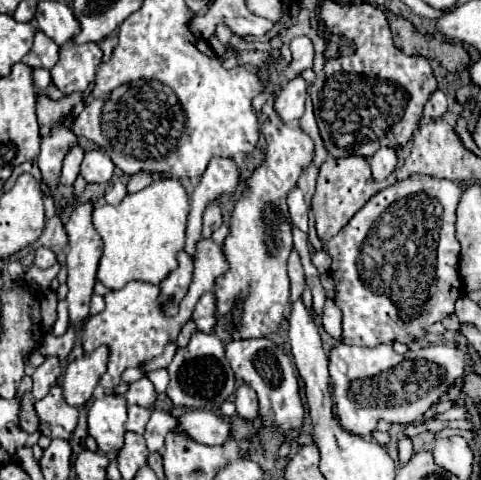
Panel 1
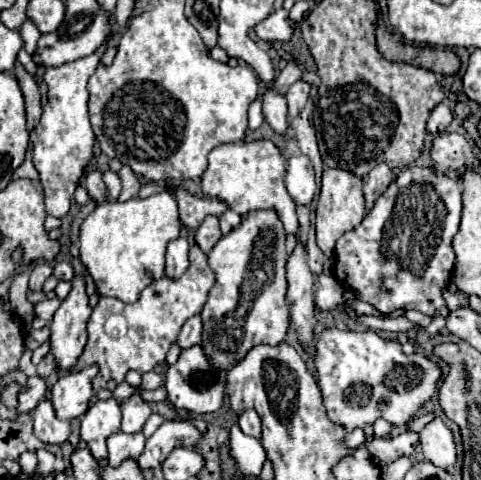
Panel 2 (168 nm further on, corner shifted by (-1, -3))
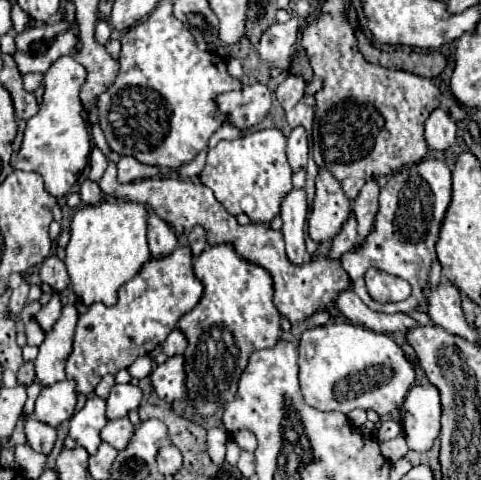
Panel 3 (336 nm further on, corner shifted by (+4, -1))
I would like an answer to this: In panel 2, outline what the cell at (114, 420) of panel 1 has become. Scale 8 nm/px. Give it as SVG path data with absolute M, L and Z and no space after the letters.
M114 398L94 402L80 422L80 438L88 444L96 460L108 456L106 438L120 430L120 406Z

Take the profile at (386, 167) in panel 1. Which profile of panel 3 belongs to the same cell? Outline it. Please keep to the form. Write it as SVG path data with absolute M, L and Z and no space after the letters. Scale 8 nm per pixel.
M371 176L371 180L367 180L367 184L361 188L361 192L353 204L353 212L357 218L357 232L361 238L365 238L371 230L373 218L379 208L377 196L379 196L379 182L377 182L377 176Z

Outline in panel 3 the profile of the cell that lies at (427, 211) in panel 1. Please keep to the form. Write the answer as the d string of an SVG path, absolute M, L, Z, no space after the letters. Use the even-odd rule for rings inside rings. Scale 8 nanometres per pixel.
M421 160L419 164L413 164L413 166L407 166L399 172L395 172L391 176L391 180L381 188L381 194L379 194L379 212L375 216L375 222L373 222L373 228L371 232L367 234L367 238L363 242L359 242L355 246L355 250L349 250L341 256L341 264L343 264L343 270L349 274L351 282L353 282L353 290L357 292L357 296L375 312L411 312L411 310L417 310L417 312L427 312L427 296L425 296L425 288L429 286L429 272L431 272L431 264L437 260L437 252L435 252L435 244L439 240L439 230L441 230L441 224L443 224L443 216L447 214L447 208L451 204L451 170L447 168L445 162L439 162L439 160ZM369 266L375 266L387 274L395 274L399 278L405 278L411 286L413 286L413 292L407 300L401 300L401 302L395 302L395 304L379 304L379 302L373 302L365 290L365 282L363 282L363 274Z

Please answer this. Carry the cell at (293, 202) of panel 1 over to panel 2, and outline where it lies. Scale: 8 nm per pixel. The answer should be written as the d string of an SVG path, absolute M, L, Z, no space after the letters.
M292 156L288 158L288 174L286 174L286 188L292 194L296 204L310 204L316 192L314 170L308 156Z

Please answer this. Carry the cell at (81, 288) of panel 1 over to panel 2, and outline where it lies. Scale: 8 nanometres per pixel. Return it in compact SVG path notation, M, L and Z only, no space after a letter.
M76 276L74 282L72 282L72 292L60 304L60 308L56 310L56 314L52 318L52 324L50 324L50 330L52 330L52 334L50 334L50 352L56 358L56 368L70 370L76 364L78 356L82 354L82 350L86 346L86 322L88 322L90 314L92 314L92 308L88 304L84 280L80 276Z

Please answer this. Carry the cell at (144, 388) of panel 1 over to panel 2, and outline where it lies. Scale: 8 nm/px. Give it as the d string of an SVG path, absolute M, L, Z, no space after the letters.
M122 382L116 386L116 390L112 392L114 394L114 400L118 400L118 404L124 402L124 398L128 398L128 394L136 394L138 388L132 388L128 382Z

